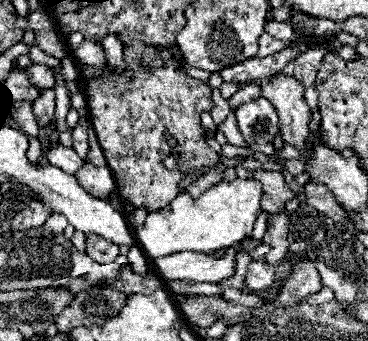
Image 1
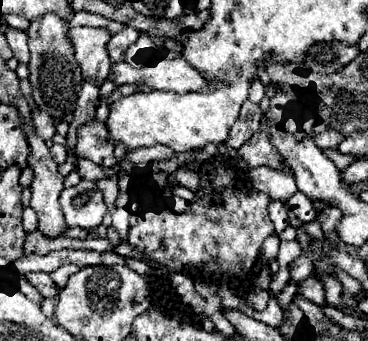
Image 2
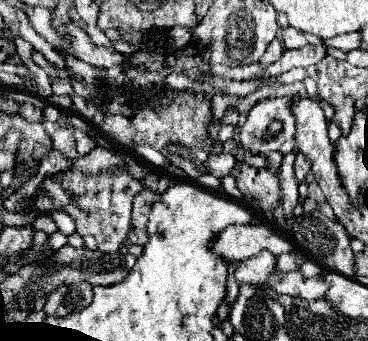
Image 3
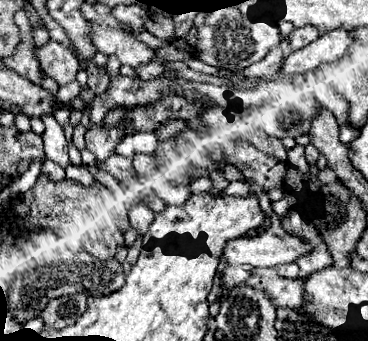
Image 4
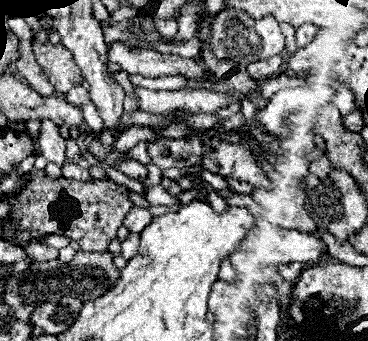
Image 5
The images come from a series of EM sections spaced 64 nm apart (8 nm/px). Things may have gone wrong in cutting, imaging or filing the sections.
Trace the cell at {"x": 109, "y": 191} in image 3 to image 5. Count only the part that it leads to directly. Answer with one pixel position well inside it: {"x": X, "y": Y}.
{"x": 90, "y": 212}

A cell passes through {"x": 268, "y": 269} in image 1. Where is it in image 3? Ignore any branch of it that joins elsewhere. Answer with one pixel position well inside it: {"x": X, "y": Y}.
{"x": 257, "y": 271}

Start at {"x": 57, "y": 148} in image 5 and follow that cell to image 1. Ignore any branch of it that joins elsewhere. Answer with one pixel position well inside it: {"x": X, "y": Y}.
{"x": 64, "y": 158}

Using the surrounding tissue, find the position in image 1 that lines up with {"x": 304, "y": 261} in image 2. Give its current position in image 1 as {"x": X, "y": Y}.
{"x": 50, "y": 103}

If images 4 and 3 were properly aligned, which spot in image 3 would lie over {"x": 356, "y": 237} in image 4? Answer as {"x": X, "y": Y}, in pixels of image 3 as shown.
{"x": 347, "y": 255}

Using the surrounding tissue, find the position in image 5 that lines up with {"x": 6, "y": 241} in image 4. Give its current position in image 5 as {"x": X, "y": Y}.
{"x": 7, "y": 243}

